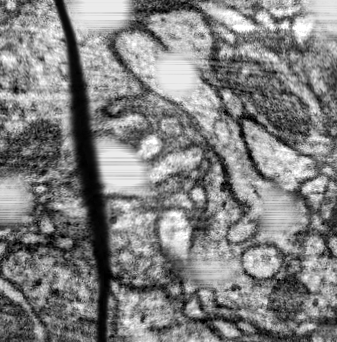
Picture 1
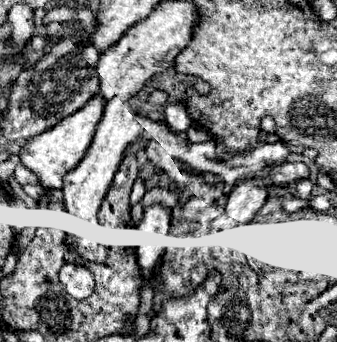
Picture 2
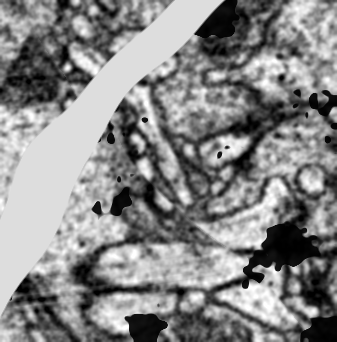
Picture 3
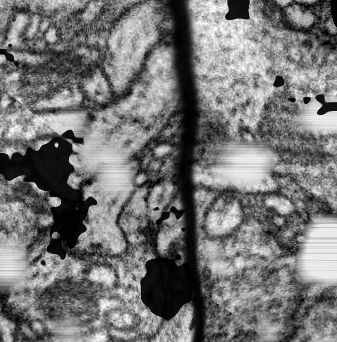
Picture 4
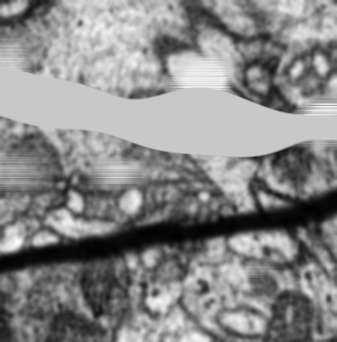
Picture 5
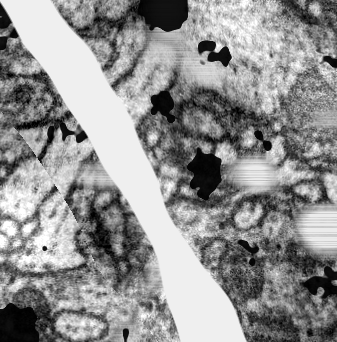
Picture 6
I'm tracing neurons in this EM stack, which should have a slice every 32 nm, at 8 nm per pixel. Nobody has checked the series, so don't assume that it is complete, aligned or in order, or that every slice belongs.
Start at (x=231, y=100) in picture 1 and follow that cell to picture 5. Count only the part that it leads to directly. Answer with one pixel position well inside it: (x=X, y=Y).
(x=256, y=80)

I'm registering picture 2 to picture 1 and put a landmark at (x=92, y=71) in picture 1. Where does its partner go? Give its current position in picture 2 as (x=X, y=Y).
(x=223, y=52)

